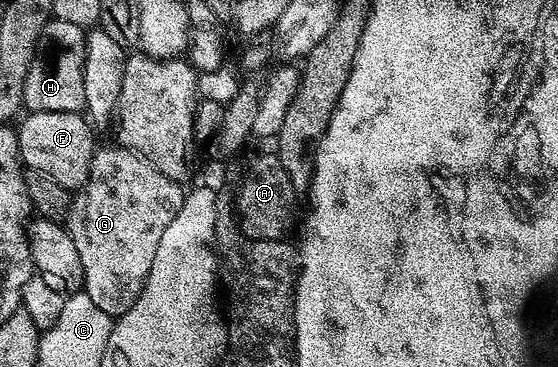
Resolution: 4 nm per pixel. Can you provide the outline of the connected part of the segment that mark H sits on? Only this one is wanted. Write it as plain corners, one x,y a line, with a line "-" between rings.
55,18
46,22
24,83
24,108
28,112
80,112
83,109
86,98
86,90
82,90
85,35
85,29
74,26
74,22

